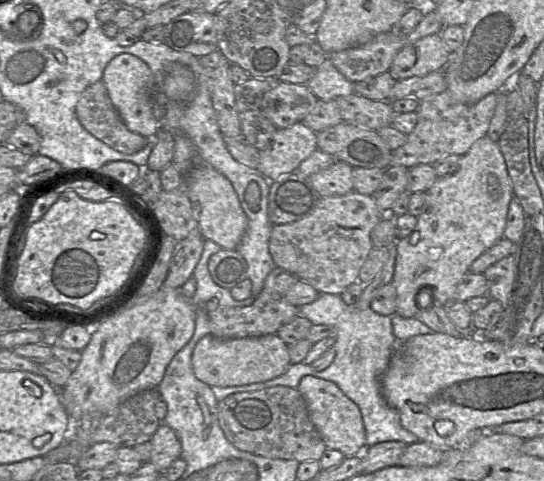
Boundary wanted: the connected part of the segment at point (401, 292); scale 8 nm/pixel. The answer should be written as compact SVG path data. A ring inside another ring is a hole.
M488 135L477 140L462 156L458 171L439 178L425 196L424 208L417 218L414 230L409 236L397 241L395 270L391 283L396 290L396 314L404 318L415 318L419 308L426 308L432 303L446 307L454 302L456 288L469 272L471 264L504 237L514 191L498 143ZM424 288L430 289L431 295L428 301L424 300L418 306L417 296Z

